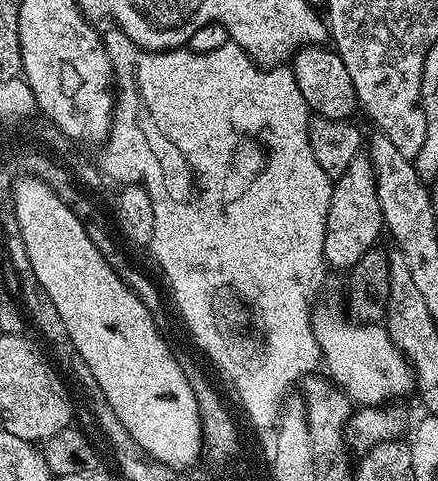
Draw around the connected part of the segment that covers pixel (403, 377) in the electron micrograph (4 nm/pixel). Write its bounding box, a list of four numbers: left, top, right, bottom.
[312,308,416,407]

